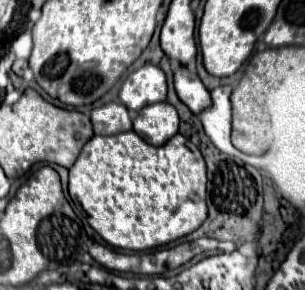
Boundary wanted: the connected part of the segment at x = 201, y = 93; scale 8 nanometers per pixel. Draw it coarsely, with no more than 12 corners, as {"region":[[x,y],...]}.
{"region":[[173,64],[173,84],[193,114],[209,106],[209,90],[195,72]]}

